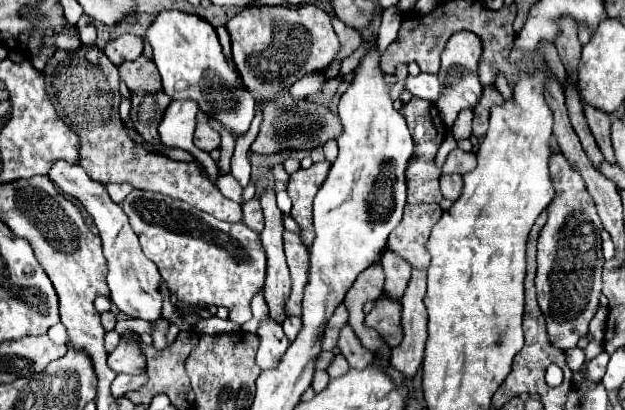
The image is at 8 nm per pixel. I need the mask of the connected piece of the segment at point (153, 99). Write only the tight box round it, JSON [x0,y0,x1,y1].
[118,54,172,146]

